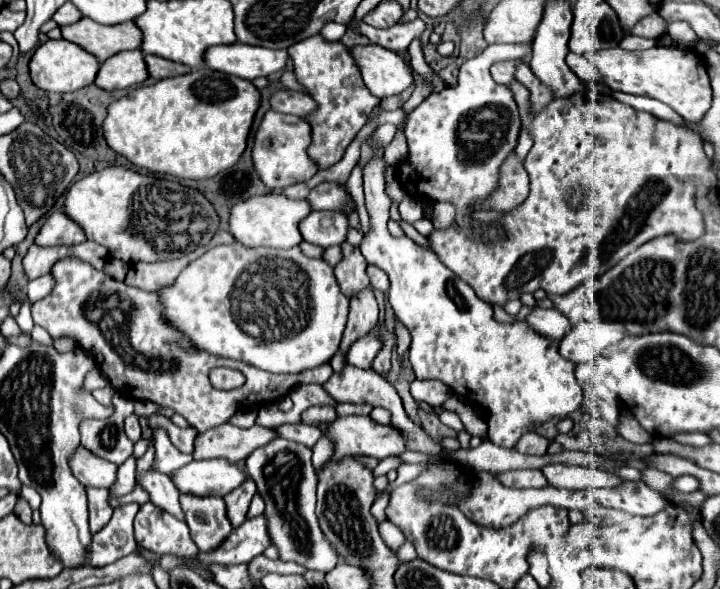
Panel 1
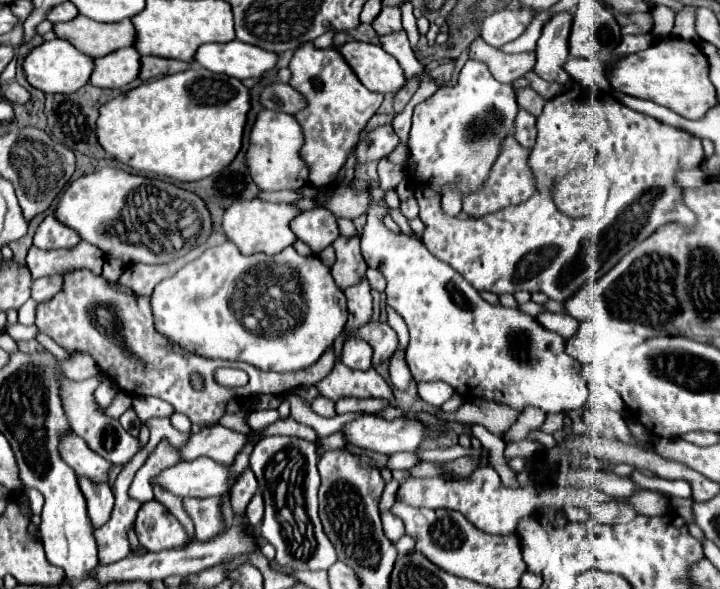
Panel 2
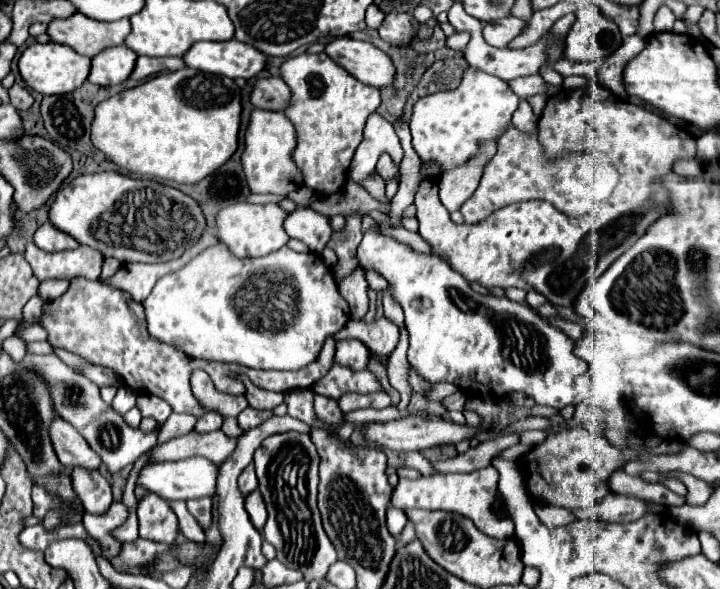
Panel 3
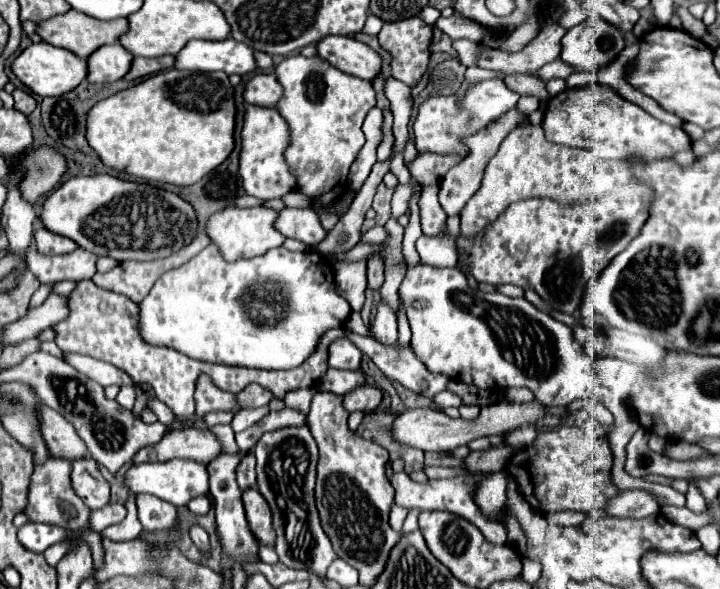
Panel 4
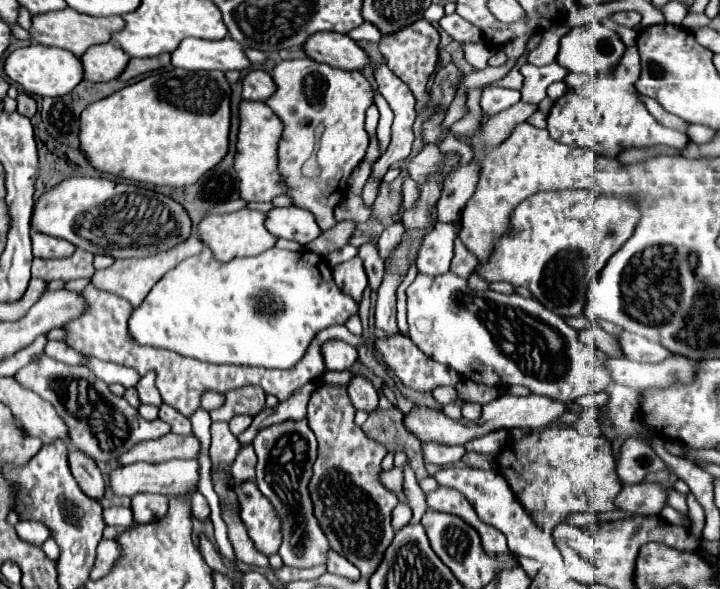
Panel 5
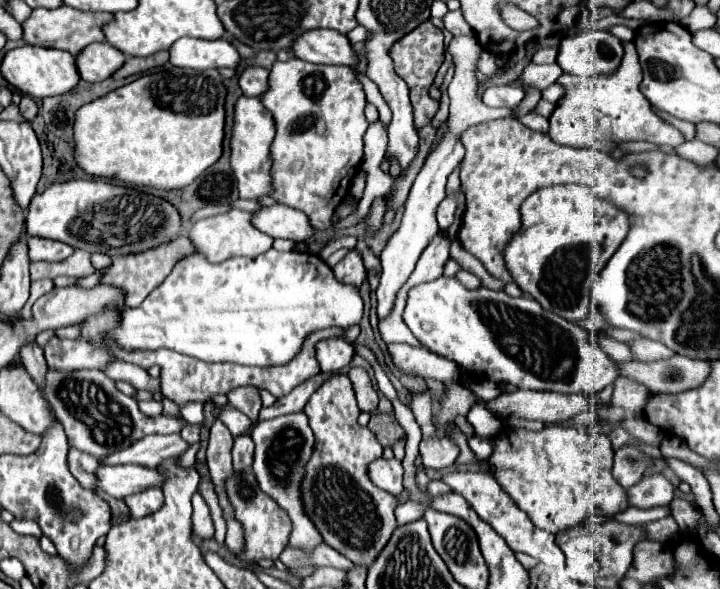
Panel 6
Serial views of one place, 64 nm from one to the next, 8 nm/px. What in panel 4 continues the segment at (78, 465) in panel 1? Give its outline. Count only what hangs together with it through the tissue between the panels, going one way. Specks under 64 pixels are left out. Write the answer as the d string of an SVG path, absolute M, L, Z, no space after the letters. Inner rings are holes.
M40 406L40 410L42 410L40 430L42 430L42 436L44 436L52 456L58 456L68 462L80 460L80 458L90 458L86 444L76 434L74 426L68 420L64 420L64 416L60 416L56 410L52 410L48 406Z

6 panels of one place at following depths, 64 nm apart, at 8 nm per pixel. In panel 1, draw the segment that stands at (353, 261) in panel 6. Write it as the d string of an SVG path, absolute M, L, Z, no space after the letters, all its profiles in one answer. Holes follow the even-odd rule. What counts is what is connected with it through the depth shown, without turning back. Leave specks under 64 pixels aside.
M372 288L364 290L362 294L358 294L356 298L350 300L350 314L348 314L348 324L344 330L344 340L340 344L342 356L346 358L350 346L366 336L374 326L378 324L378 304L376 298L372 294Z

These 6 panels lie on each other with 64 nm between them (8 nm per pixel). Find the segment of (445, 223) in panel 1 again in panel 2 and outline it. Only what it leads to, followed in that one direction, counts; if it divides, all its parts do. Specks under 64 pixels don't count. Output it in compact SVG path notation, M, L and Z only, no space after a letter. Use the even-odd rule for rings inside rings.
M448 192L448 196L442 196L442 212L448 216L458 216L462 210L462 200L456 196L456 192Z

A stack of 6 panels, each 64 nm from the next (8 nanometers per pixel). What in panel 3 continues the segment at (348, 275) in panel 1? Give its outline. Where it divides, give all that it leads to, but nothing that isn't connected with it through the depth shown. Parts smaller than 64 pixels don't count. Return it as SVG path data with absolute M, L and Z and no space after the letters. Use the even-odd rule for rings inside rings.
M348 216L346 218L346 228L344 232L336 232L336 236L332 236L332 240L328 242L328 248L332 248L338 256L338 264L334 266L334 276L336 280L340 280L342 276L350 274L352 270L356 270L358 258L356 258L356 248L362 240L362 230L360 230L360 216Z

